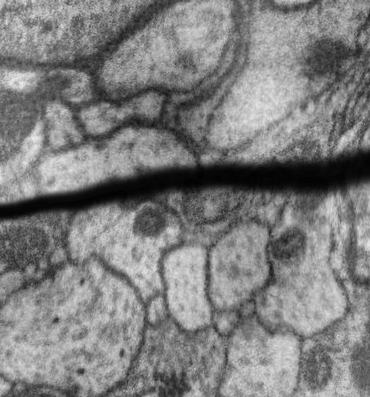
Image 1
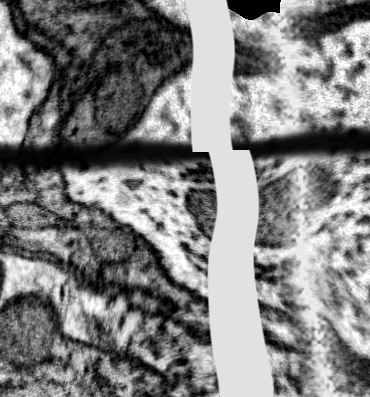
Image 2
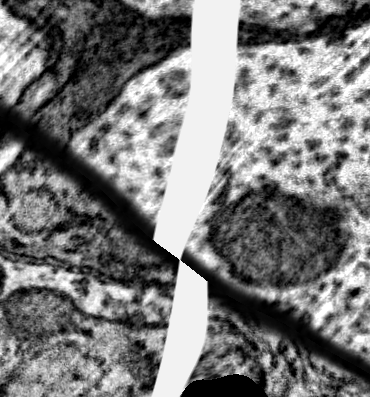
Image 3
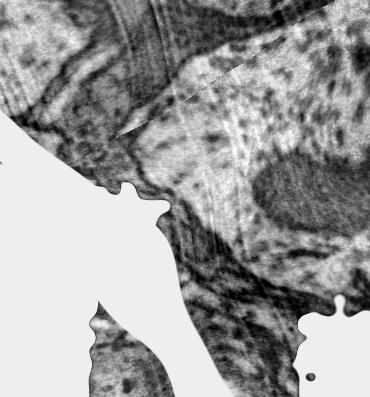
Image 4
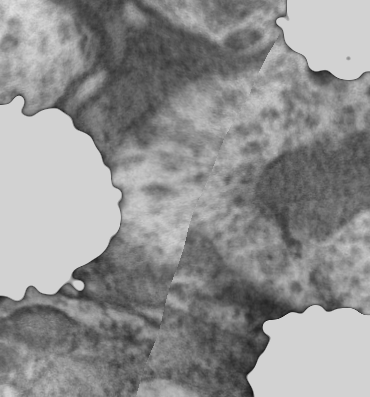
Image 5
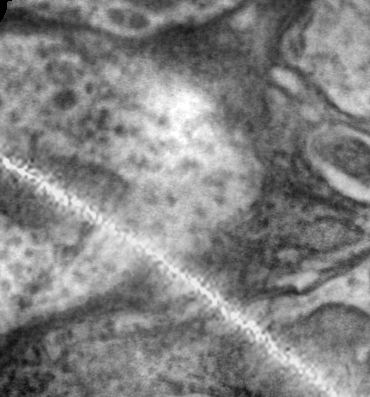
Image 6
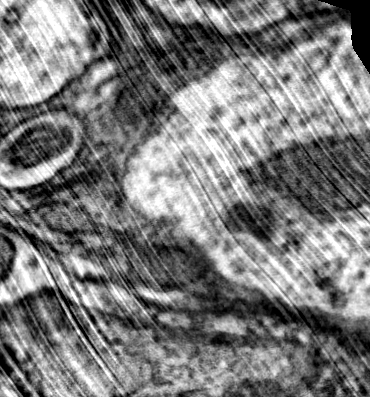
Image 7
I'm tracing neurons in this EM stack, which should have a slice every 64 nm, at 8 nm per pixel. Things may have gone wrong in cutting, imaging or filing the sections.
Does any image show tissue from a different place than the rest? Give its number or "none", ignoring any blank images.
1

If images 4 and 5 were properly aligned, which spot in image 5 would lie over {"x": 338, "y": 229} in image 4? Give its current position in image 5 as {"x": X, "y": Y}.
{"x": 305, "y": 235}

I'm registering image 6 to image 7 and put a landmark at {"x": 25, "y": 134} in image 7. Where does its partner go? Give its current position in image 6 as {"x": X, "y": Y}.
{"x": 360, "y": 143}

